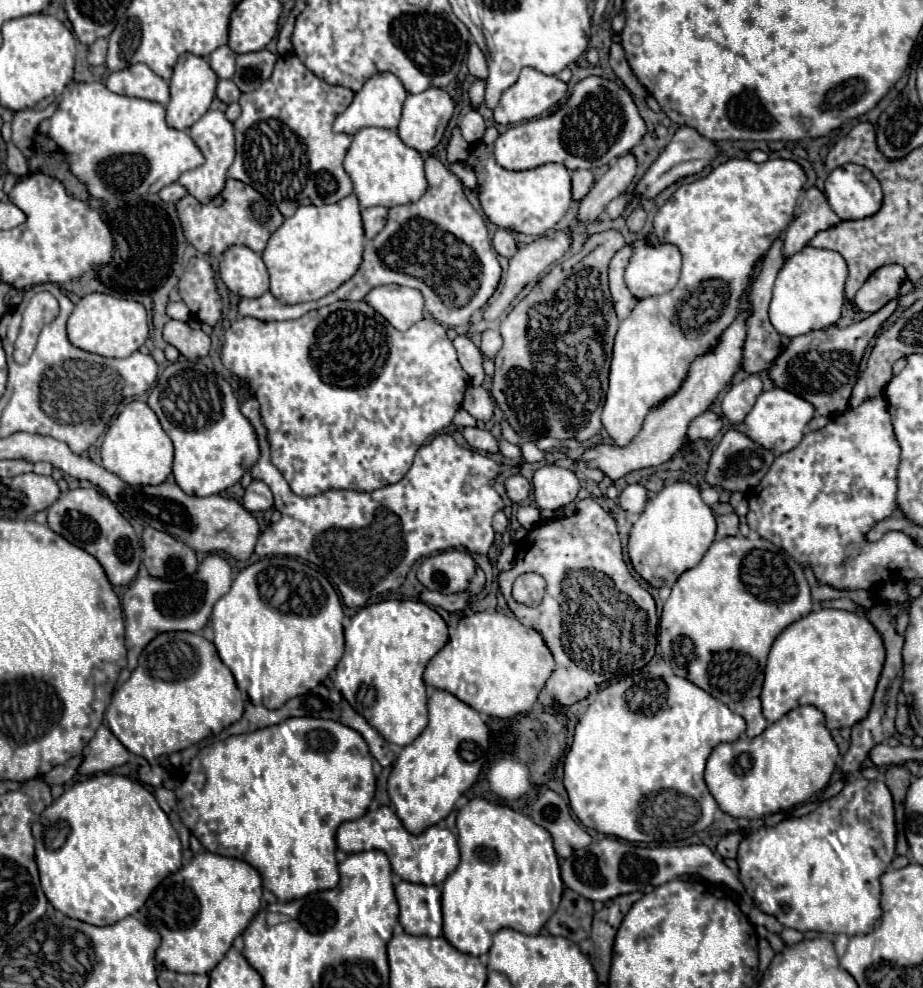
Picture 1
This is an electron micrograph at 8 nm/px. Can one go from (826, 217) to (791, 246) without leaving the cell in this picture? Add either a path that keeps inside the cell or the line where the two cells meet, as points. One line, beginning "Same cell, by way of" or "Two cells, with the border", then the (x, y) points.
Same cell, by way of (808, 233)

